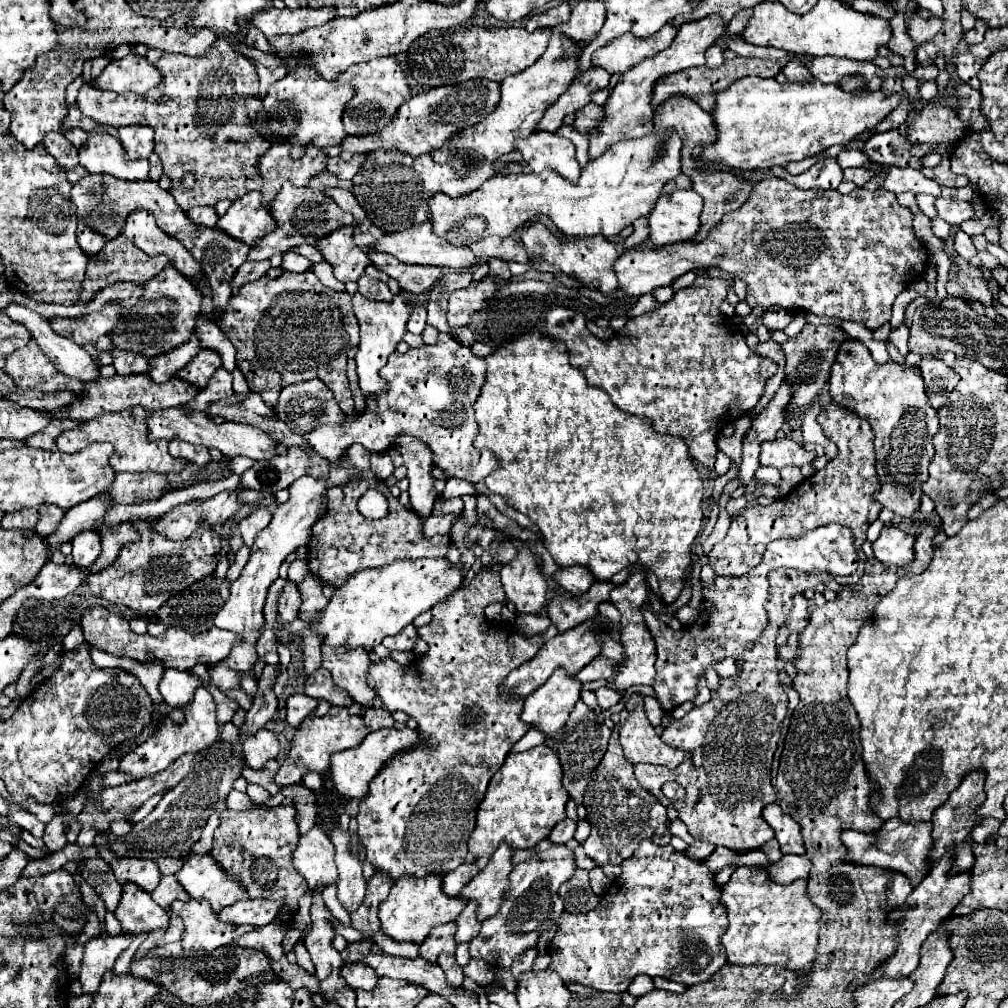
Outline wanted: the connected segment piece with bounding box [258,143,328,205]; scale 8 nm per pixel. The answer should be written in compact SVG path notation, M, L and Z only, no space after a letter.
M274 143L262 157L260 157L260 161L258 161L258 173L260 173L260 177L264 179L264 185L262 185L262 203L266 203L266 205L270 205L272 203L272 199L276 197L276 193L280 191L280 187L282 187L282 183L284 181L292 181L294 185L306 185L312 177L316 177L320 171L324 171L324 163L326 163L326 155L324 155L324 151L322 149L318 149L318 147L308 147L306 149L306 155L302 157L302 159L298 159L298 161L292 161L290 159L290 147L286 145L286 143Z

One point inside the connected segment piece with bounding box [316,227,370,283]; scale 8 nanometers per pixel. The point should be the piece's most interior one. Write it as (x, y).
(348, 261)

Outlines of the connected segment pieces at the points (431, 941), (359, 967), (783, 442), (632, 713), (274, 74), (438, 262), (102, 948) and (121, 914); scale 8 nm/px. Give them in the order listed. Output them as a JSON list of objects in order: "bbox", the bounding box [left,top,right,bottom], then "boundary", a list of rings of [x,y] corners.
[{"bbox":[420,921,456,963],"boundary":[[[454,921],[432,929],[420,947],[420,957],[430,959],[430,963],[436,963],[436,955],[440,955],[440,953],[454,955],[454,951],[456,951],[454,935],[456,935],[456,923]]]},{"bbox":[340,963,378,989],"boundary":[[[364,963],[344,965],[340,975],[346,981],[346,985],[352,987],[352,989],[372,989],[378,983],[376,971],[370,965],[364,965]]]},{"bbox":[760,439,816,469],"boundary":[[[774,439],[760,445],[760,463],[782,469],[786,465],[804,465],[816,457],[814,451],[806,451],[802,445],[790,439]]]},{"bbox":[620,695,690,769],"boundary":[[[630,695],[624,701],[628,717],[626,723],[620,727],[620,743],[624,755],[630,763],[652,763],[652,765],[666,765],[676,769],[682,761],[690,759],[686,751],[680,751],[672,745],[666,745],[650,725],[644,713],[644,701],[640,695]]]},{"bbox":[252,61,288,97],"boundary":[[[252,61],[252,63],[254,63],[254,67],[256,67],[256,71],[258,71],[258,77],[260,77],[260,97],[266,95],[268,87],[270,87],[274,81],[278,81],[280,77],[284,77],[284,75],[288,73],[286,65],[280,65],[278,69],[268,69],[268,67],[264,67],[264,65],[256,63],[256,61]]]},{"bbox":[372,223,476,271],"boundary":[[[428,223],[386,233],[386,239],[378,241],[372,249],[386,251],[386,253],[394,255],[396,259],[400,259],[402,263],[434,265],[434,267],[454,267],[458,271],[470,269],[474,265],[474,261],[476,261],[476,255],[470,251],[470,247],[452,247],[450,243],[446,243],[444,239],[440,239],[438,235],[432,235],[432,227],[428,227]]]},{"bbox":[80,935,130,993],"boundary":[[[118,935],[118,937],[94,937],[86,941],[84,945],[84,957],[82,957],[82,971],[80,971],[80,983],[84,987],[84,993],[96,993],[98,985],[102,983],[102,977],[108,969],[112,969],[118,955],[130,945],[130,937]]]},{"bbox":[114,883,168,935],"boundary":[[[136,883],[122,885],[122,899],[114,911],[126,935],[154,931],[168,925],[166,911],[150,897],[148,891],[136,887]]]}]

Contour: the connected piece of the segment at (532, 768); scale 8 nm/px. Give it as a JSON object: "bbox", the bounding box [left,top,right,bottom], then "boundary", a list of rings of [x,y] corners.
{"bbox":[468,745,570,857],"boundary":[[[538,745],[522,753],[510,753],[490,779],[476,815],[476,829],[468,839],[468,851],[476,857],[492,855],[500,843],[508,843],[514,849],[534,849],[534,845],[546,839],[552,827],[566,817],[568,799],[570,795],[562,785],[560,761],[554,749]]]}

